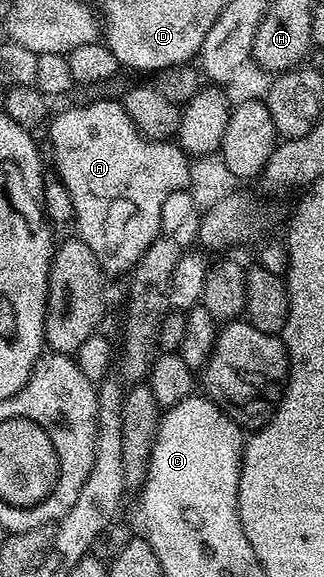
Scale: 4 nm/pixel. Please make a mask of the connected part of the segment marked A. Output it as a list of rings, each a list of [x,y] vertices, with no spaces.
[[[93,101],[78,109],[69,109],[57,118],[52,118],[48,126],[49,137],[53,140],[53,157],[61,172],[61,181],[73,200],[73,213],[77,216],[80,240],[95,251],[106,274],[128,274],[137,268],[141,257],[151,247],[154,240],[162,235],[161,217],[166,216],[164,203],[173,192],[190,188],[190,158],[180,144],[172,140],[153,141],[137,129],[129,118],[124,104],[117,101]]]

